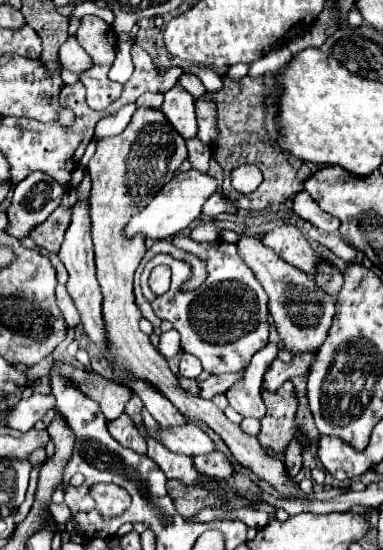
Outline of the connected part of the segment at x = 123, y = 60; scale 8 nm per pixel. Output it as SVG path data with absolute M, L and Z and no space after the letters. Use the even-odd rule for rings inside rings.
M131 40L129 42L119 42L119 46L117 46L117 58L115 58L115 62L113 62L111 70L109 70L109 78L115 80L115 82L119 82L119 84L125 84L131 78L133 70L135 70L135 66L131 62L131 54L129 54L131 46L133 46Z

